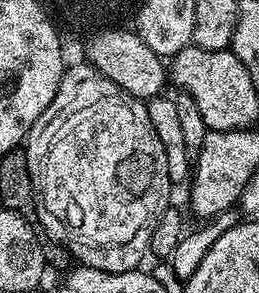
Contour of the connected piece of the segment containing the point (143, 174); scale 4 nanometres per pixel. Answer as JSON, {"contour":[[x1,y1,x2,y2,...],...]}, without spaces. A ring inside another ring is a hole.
{"contour":[[81,63,74,64,71,68,69,65,63,71,62,81,56,90,56,98,52,98,52,102,46,107,44,114,40,114,40,118,36,118,36,122,30,127,30,132,24,141,26,165,30,181,34,187,34,195,37,203,42,203,37,223,39,225,42,223,46,227,47,234,50,235,47,237,51,241,63,244,79,265,105,272,132,272,141,265,138,263,142,259,147,259,152,230,156,230,156,222,160,222,160,214,164,214,164,210,171,207,172,204,172,200,170,200,172,185,168,178,168,158,164,158,164,145,160,142,160,137,157,136,152,121,148,119,145,103,137,100,132,94,128,94,120,86,116,86,116,82,112,82,107,76,100,74,90,63]]}

